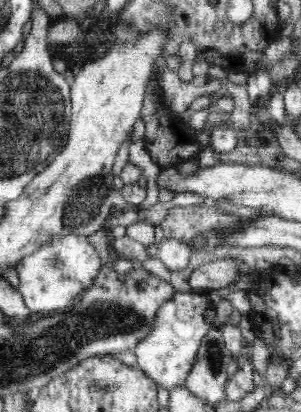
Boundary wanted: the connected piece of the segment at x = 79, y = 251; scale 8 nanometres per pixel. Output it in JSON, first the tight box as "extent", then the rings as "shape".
{"extent":[17,235,102,314],"shape":[[[86,235],[60,236],[22,260],[17,289],[24,299],[24,306],[33,314],[64,311],[94,284],[102,267],[102,260]]]}

